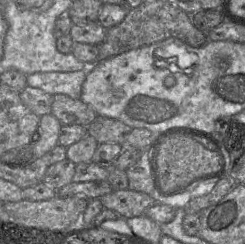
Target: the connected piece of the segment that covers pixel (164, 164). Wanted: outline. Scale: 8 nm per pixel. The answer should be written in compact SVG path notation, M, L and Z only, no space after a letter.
M172 135L164 138L158 145L153 156L156 189L162 194L176 194L189 183L197 183L201 178L211 178L221 173L225 168L223 154L215 149L213 143L200 137Z

